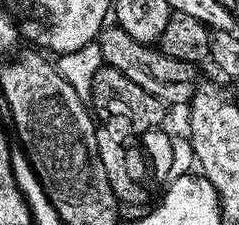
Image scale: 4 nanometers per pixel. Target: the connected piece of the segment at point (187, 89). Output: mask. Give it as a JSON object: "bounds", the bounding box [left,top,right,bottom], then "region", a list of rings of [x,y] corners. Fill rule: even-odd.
{"bounds":[96,26,198,106],"region":[[[116,26],[102,28],[101,35],[97,37],[96,42],[99,49],[102,50],[102,58],[108,67],[119,70],[119,74],[127,74],[127,78],[131,78],[131,82],[135,82],[135,86],[147,90],[147,94],[155,94],[155,98],[159,98],[162,104],[166,106],[188,105],[192,101],[198,71],[194,65],[179,58],[166,56],[156,47],[135,42],[135,38],[131,38],[131,34],[127,34],[127,30]]]}

